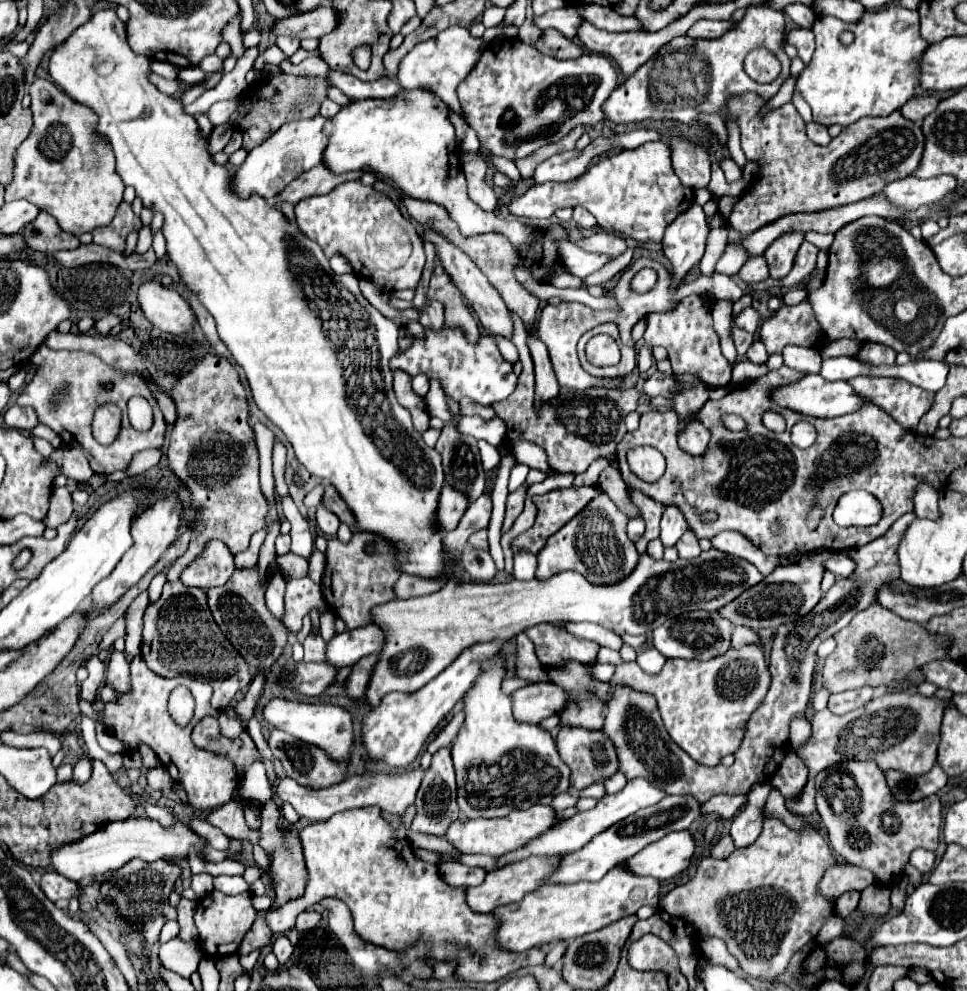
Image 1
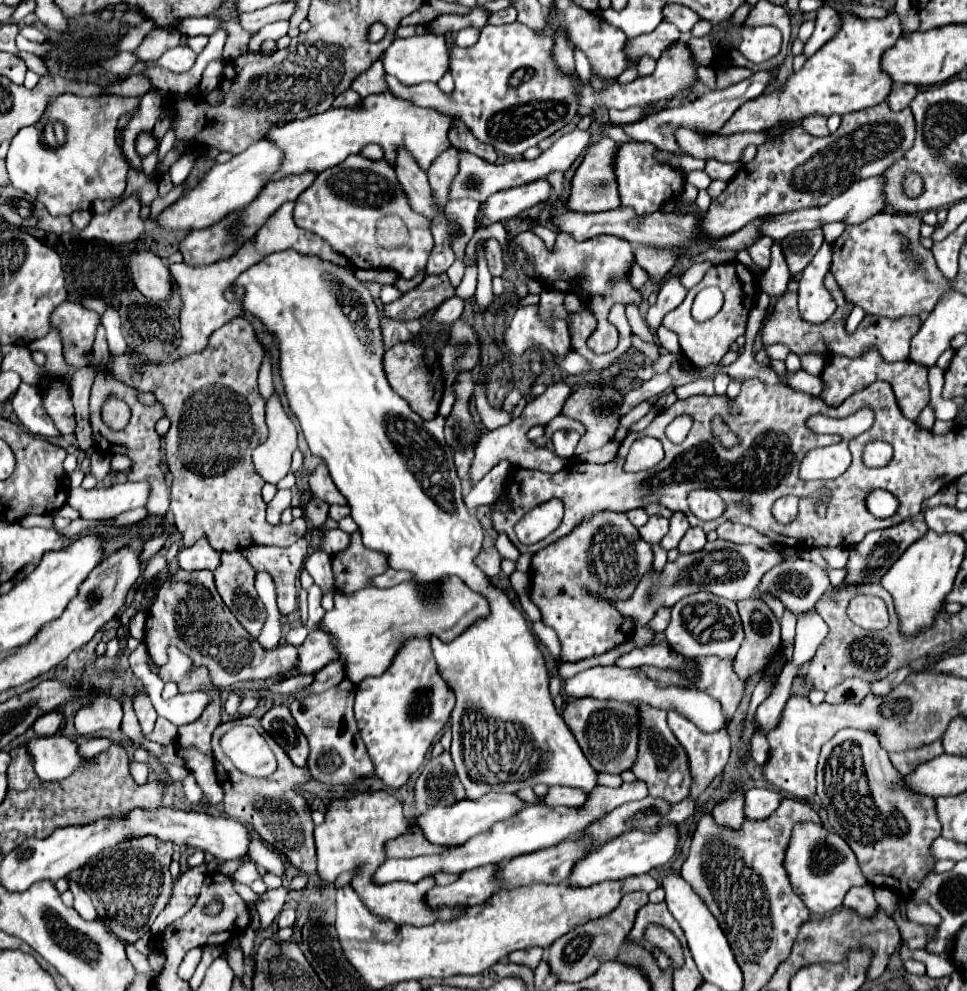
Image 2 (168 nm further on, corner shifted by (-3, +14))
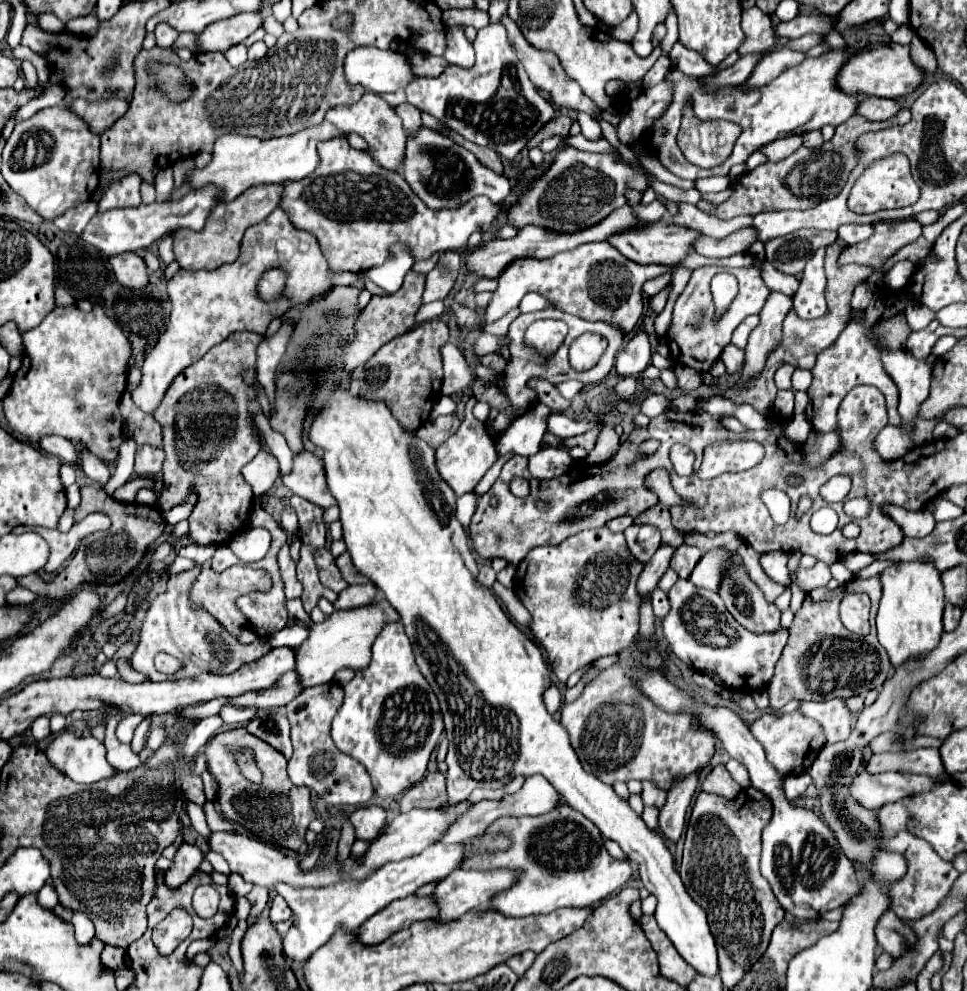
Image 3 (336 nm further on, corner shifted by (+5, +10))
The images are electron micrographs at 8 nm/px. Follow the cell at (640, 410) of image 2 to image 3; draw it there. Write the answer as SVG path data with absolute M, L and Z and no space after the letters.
M650 395L644 401L640 401L640 413L648 417L656 417L664 413L668 407L670 407L670 399L666 399L664 395Z

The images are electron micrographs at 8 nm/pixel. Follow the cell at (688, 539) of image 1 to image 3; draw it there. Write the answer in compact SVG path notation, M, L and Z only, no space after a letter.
M682 543L682 545L676 547L676 551L674 551L672 561L670 561L670 567L672 567L682 579L686 579L688 573L694 569L696 561L698 561L702 555L704 555L702 549L694 547L694 545L686 545L686 543Z

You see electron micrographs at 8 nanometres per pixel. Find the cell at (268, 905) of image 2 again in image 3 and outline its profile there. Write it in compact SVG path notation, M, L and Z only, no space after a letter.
M236 897L236 905L234 905L234 915L238 919L248 919L248 913L252 909L252 903L246 897Z

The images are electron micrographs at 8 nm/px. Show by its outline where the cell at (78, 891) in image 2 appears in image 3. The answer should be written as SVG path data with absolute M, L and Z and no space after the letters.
M74 911L74 915L72 915L72 925L76 927L76 941L84 943L84 941L90 941L90 939L94 937L94 925L92 925L92 921L86 917L86 913Z

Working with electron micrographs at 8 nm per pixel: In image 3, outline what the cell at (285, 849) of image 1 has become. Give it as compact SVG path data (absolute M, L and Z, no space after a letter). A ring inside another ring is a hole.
M244 727L232 729L220 735L214 735L206 743L206 765L208 771L218 781L218 795L216 801L220 803L220 813L224 819L232 821L234 825L248 831L252 837L266 841L266 843L278 843L280 847L294 851L294 853L308 853L306 843L306 831L310 821L314 819L314 809L310 803L310 789L308 787L296 787L288 773L286 773L286 759L282 753L272 749L268 743L260 741L252 733L248 733ZM232 747L250 747L256 753L256 763L262 769L262 783L254 785L248 783L240 773L236 763L232 761L228 749Z

